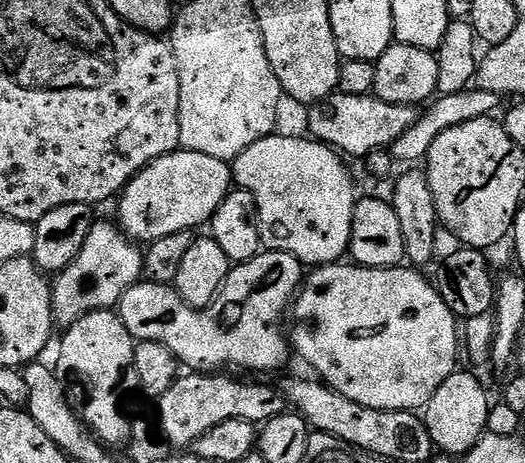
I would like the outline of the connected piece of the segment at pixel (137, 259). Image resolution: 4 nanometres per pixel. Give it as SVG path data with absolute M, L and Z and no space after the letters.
M102 219L95 222L88 238L84 238L80 254L76 254L73 262L63 272L57 273L53 281L52 306L55 325L65 330L86 312L113 309L122 295L143 279L143 255L143 249L132 242L117 223L109 224Z

